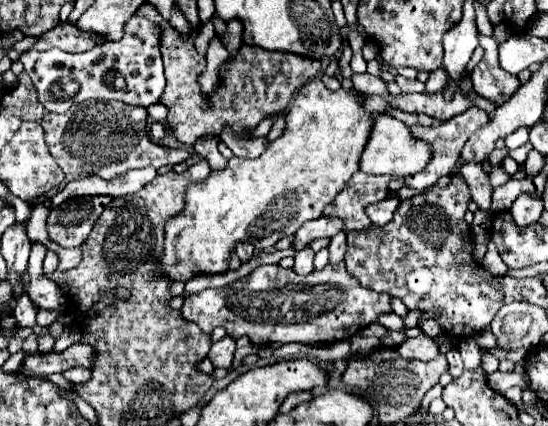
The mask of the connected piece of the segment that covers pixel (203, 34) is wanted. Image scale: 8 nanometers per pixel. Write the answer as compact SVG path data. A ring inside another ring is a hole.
M212 17L206 24L202 25L198 31L198 40L196 40L196 48L200 54L206 54L210 40L216 36L214 28L214 17Z

